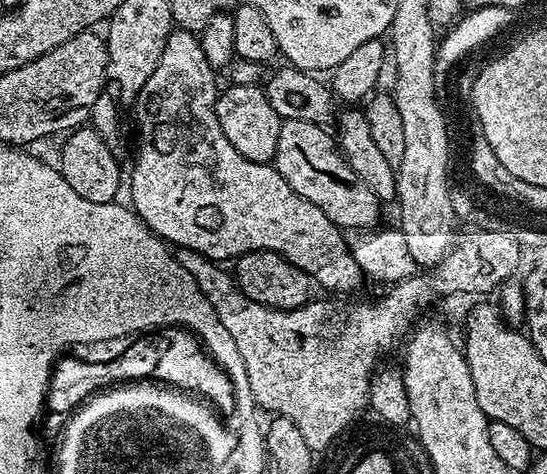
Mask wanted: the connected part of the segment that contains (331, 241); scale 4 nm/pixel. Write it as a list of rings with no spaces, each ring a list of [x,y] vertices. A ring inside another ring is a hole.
[[[175,27],[166,40],[162,57],[152,78],[148,78],[148,82],[144,82],[140,93],[142,117],[138,120],[138,157],[135,158],[134,169],[130,172],[131,201],[129,200],[138,219],[167,245],[173,246],[175,249],[191,248],[215,262],[227,262],[226,260],[230,259],[233,261],[239,256],[246,256],[249,252],[275,252],[309,274],[315,285],[323,284],[324,287],[331,288],[334,292],[350,292],[353,288],[360,287],[362,280],[364,281],[364,273],[350,253],[343,229],[332,223],[328,214],[324,214],[324,210],[320,210],[320,206],[312,206],[312,202],[300,198],[300,194],[296,194],[296,190],[292,190],[292,186],[288,186],[288,182],[284,182],[284,178],[278,173],[278,169],[274,167],[273,163],[248,162],[248,158],[244,158],[240,154],[240,150],[236,150],[236,146],[232,146],[232,142],[228,142],[228,138],[224,138],[224,134],[220,130],[220,122],[214,113],[220,91],[220,84],[214,81],[214,76],[216,76],[216,69],[210,65],[208,58],[204,58],[201,39],[193,32]]]

